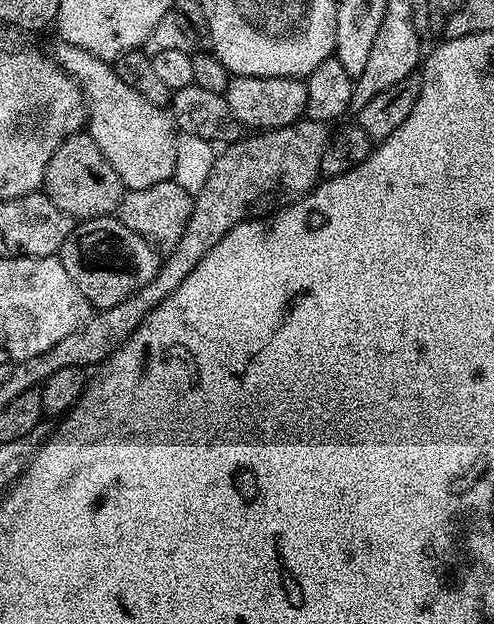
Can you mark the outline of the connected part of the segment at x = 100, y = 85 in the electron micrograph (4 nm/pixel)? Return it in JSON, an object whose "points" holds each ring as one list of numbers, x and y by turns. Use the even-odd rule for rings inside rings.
{"points":[[59,41,56,44,58,70,69,73,81,92,82,102,86,104,86,134,90,135,97,149,101,149,105,161,113,165,124,188,129,191,149,189,149,185,171,179,175,171,177,138,175,139,172,120,164,108,141,97,137,89,129,89,129,85,125,85,125,81,117,77,110,62,98,59,96,55,90,55,68,43]]}

